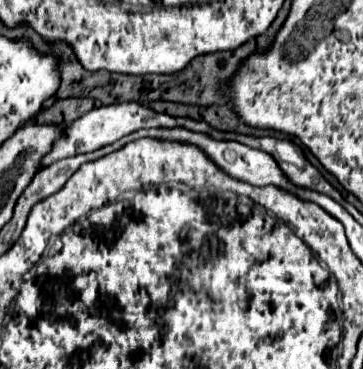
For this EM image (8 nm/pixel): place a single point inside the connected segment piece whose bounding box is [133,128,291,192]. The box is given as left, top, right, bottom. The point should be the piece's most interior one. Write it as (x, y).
(240, 162)

